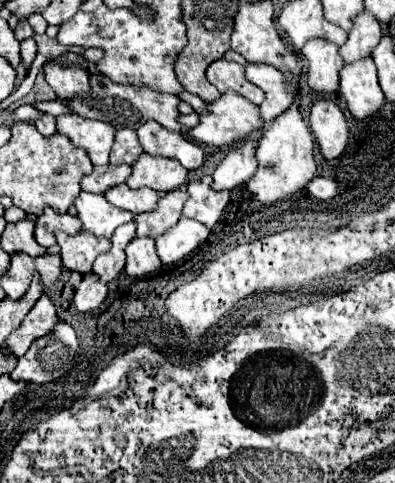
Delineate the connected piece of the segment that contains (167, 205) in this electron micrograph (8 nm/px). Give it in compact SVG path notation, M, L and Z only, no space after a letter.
M177 188L177 190L161 196L157 202L157 208L153 212L143 212L141 216L135 216L137 236L157 238L157 236L161 236L161 232L165 232L167 228L177 224L177 220L181 218L185 200L187 200L185 188Z

